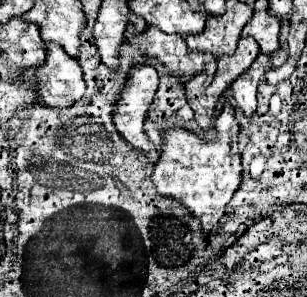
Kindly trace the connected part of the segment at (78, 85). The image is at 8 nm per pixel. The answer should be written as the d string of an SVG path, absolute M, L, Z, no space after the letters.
M48 42L46 44L46 62L42 66L50 66L50 74L46 80L38 82L36 92L42 102L50 108L62 110L72 106L84 96L86 84L82 78L82 68L78 60L70 58L62 46Z

